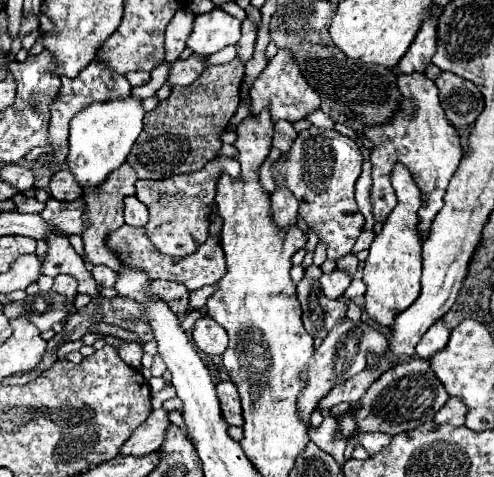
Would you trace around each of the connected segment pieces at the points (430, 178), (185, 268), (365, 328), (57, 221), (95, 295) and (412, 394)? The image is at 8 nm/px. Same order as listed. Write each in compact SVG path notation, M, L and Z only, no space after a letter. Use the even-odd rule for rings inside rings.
M422 72L414 74L400 74L400 92L404 94L406 102L400 112L390 120L386 126L372 126L366 128L364 134L368 140L374 142L374 150L370 154L372 162L372 204L374 204L374 218L386 220L386 216L394 208L394 188L390 184L390 172L396 162L402 162L414 176L414 182L422 190L422 208L420 208L420 234L426 234L434 216L444 206L444 192L446 186L456 172L462 148L458 142L456 130L450 126L440 100L438 100L438 88L432 80L428 80Z
M214 212L210 216L212 224L208 228L208 240L192 254L192 256L184 256L184 258L172 258L172 256L164 256L162 252L156 252L156 248L152 248L152 242L148 240L144 228L136 228L136 226L128 226L122 224L116 232L112 232L112 236L108 236L108 248L112 248L112 254L122 262L128 264L130 268L140 268L146 276L150 276L150 280L174 280L174 282L182 282L190 292L198 290L202 286L214 284L218 282L224 272L226 272L226 260L224 260L224 252L222 252L222 244L220 244L220 214Z
M344 318L340 324L336 324L336 328L332 328L332 332L328 332L324 342L318 346L314 358L310 360L308 384L306 384L306 388L300 390L300 396L298 396L298 412L300 412L302 420L310 422L310 414L316 410L322 396L326 396L334 386L344 384L350 376L354 376L366 368L368 350L374 350L380 354L386 350L386 346L388 346L386 336L366 322L356 324L350 318Z
M50 198L46 202L46 210L40 216L66 236L82 234L84 228L88 228L88 220L84 220L84 198L78 198L74 202L60 202Z
M50 236L48 238L48 256L42 262L42 274L46 276L58 276L58 274L70 274L78 280L78 294L86 294L92 300L100 300L100 288L96 280L92 280L92 274L86 270L84 260L74 252L72 244L66 236Z
M412 356L404 364L396 364L390 370L386 370L362 396L362 408L356 412L356 420L360 430L358 432L386 432L390 436L408 432L420 424L424 424L436 416L436 412L448 402L448 392L440 380L436 380L436 374L430 368L428 360L420 360L418 356Z

